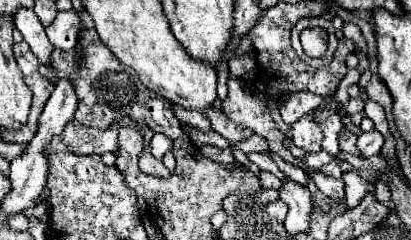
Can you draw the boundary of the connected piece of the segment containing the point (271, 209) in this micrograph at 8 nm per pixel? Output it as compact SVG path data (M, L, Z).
M276 200L276 202L272 202L272 204L266 206L266 212L268 212L274 220L278 220L280 224L282 224L284 218L286 218L286 210L288 210L288 208L284 208L284 202L282 202L282 200Z

